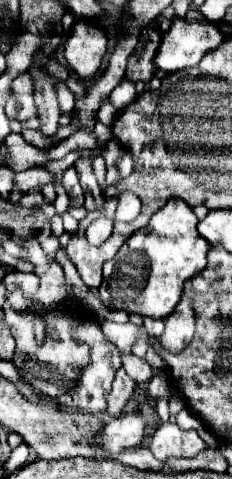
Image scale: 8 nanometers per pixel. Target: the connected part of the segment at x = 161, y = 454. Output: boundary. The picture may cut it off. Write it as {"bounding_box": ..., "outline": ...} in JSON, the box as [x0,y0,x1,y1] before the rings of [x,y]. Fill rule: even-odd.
{"bounding_box":[151,423,205,463],"outline":[[[161,423],[161,427],[151,437],[151,453],[161,463],[169,461],[169,457],[195,457],[205,449],[205,441],[197,435],[197,431],[181,431],[175,423]]]}

